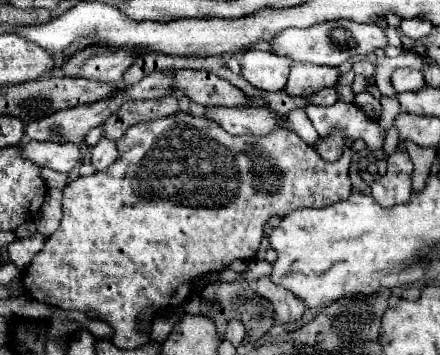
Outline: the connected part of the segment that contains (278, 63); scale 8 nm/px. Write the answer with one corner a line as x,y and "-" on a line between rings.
248,50
240,56
242,78
264,92
284,90
292,60
276,56
272,50

